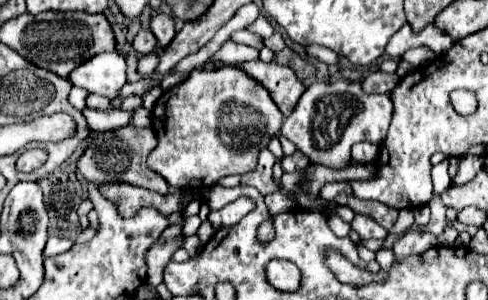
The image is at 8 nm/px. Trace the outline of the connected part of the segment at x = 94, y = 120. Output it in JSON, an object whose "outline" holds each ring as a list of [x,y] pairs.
{"outline":[[[115,105],[107,111],[83,109],[83,117],[87,119],[87,127],[91,131],[111,131],[115,127],[123,127],[131,123],[131,111],[125,111],[121,105]]]}

